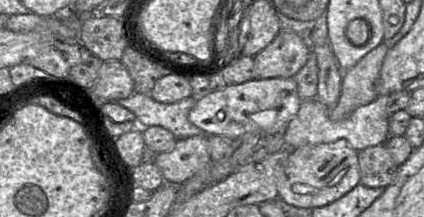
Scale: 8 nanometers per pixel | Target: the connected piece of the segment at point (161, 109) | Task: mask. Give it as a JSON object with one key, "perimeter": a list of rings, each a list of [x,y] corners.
{"perimeter":[[[134,93],[129,98],[109,103],[117,103],[131,111],[137,117],[140,128],[160,126],[170,131],[177,140],[183,140],[205,135],[188,118],[198,100],[190,96],[175,103],[161,103],[150,94]]]}

